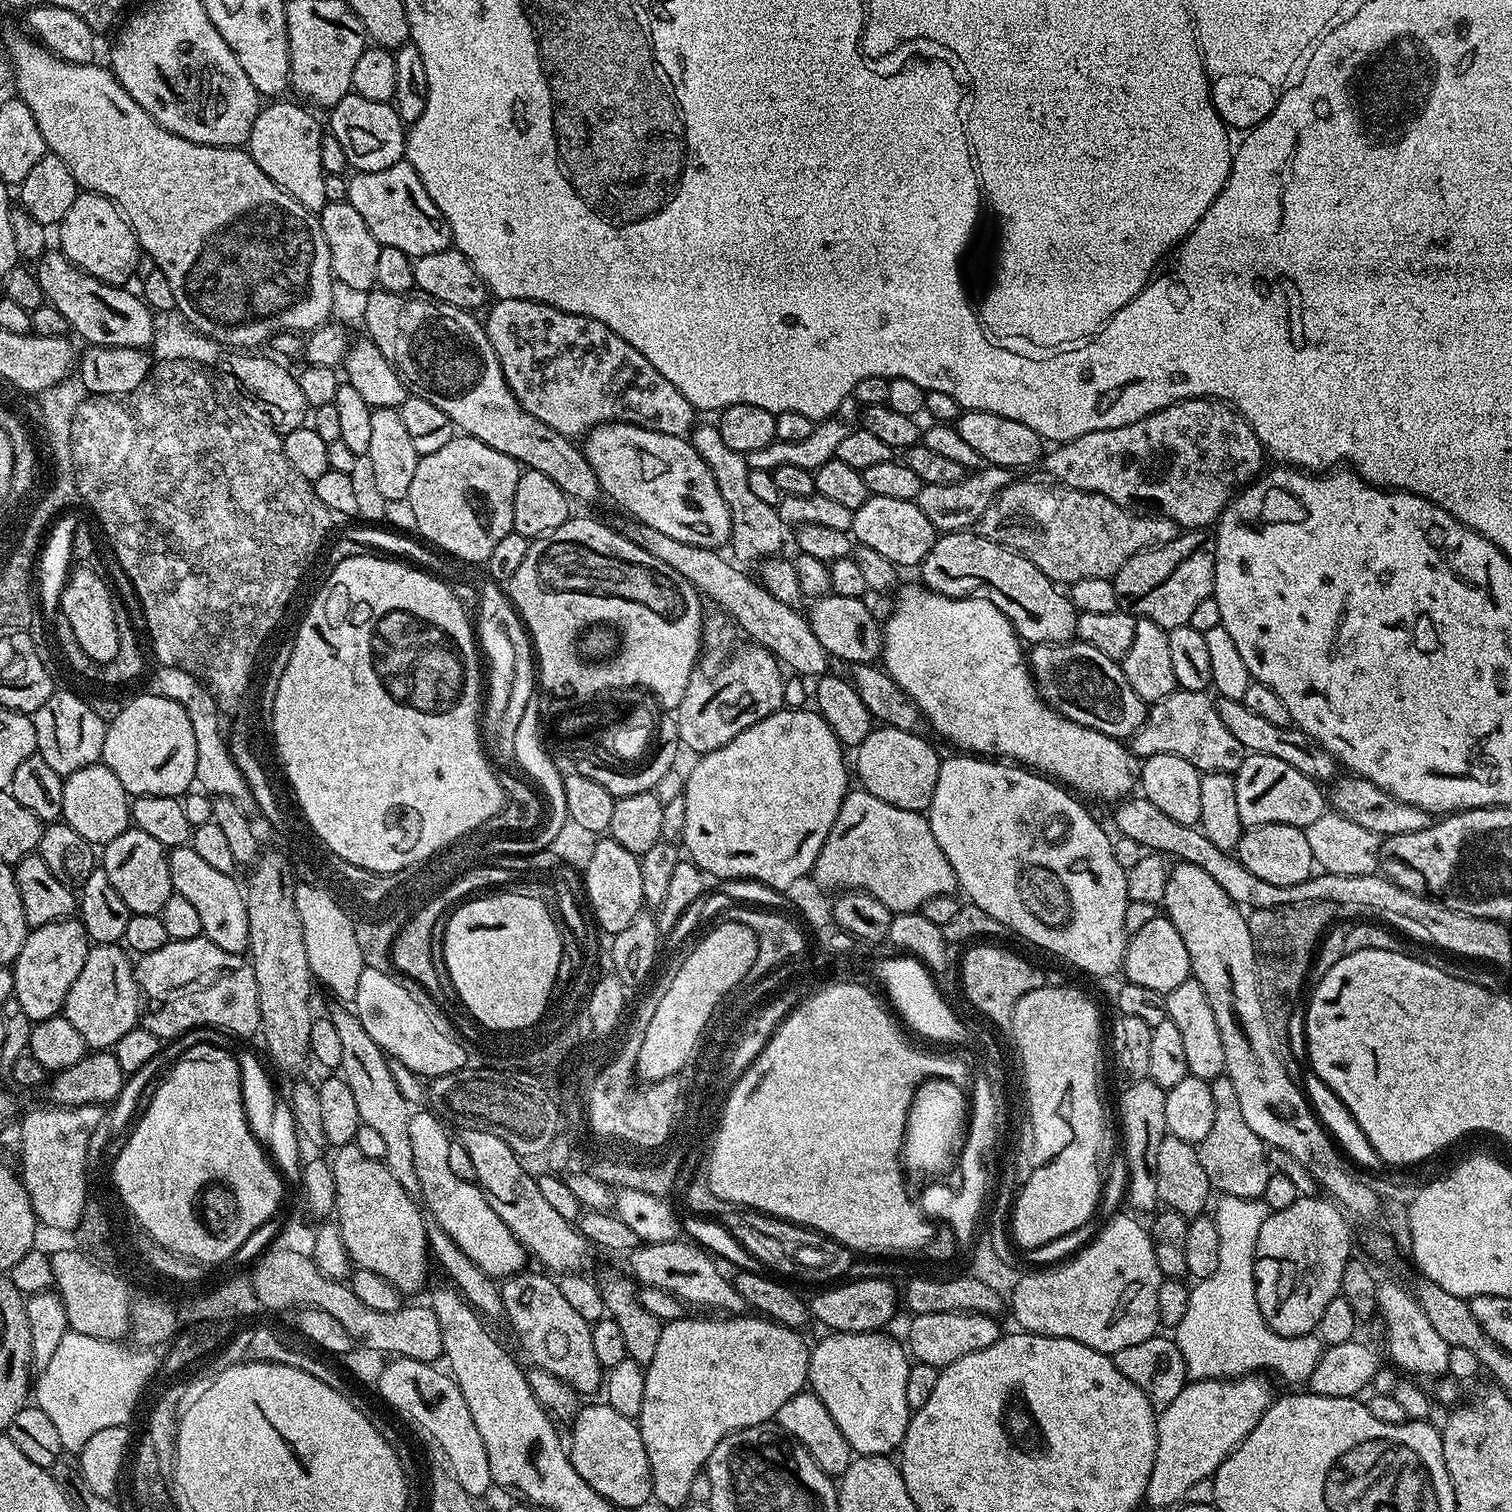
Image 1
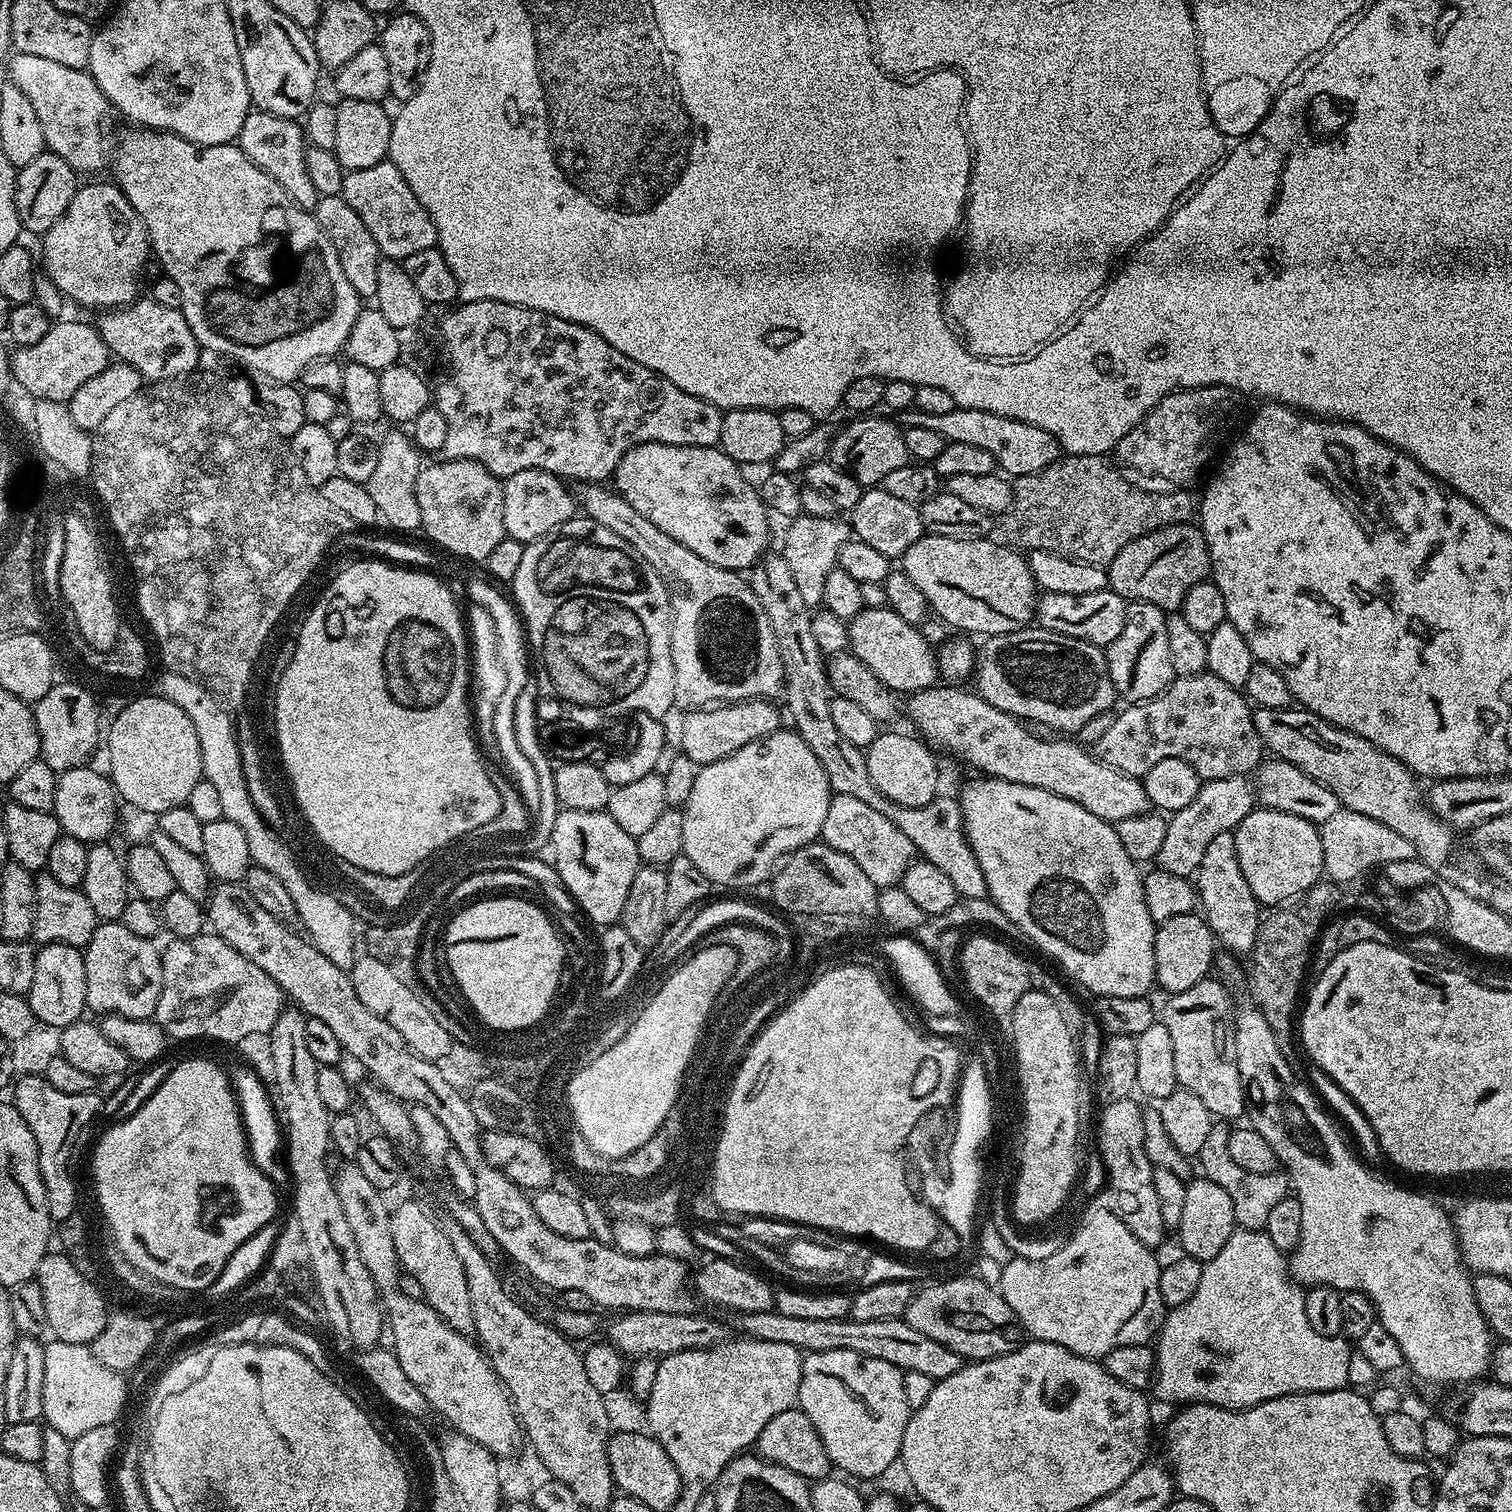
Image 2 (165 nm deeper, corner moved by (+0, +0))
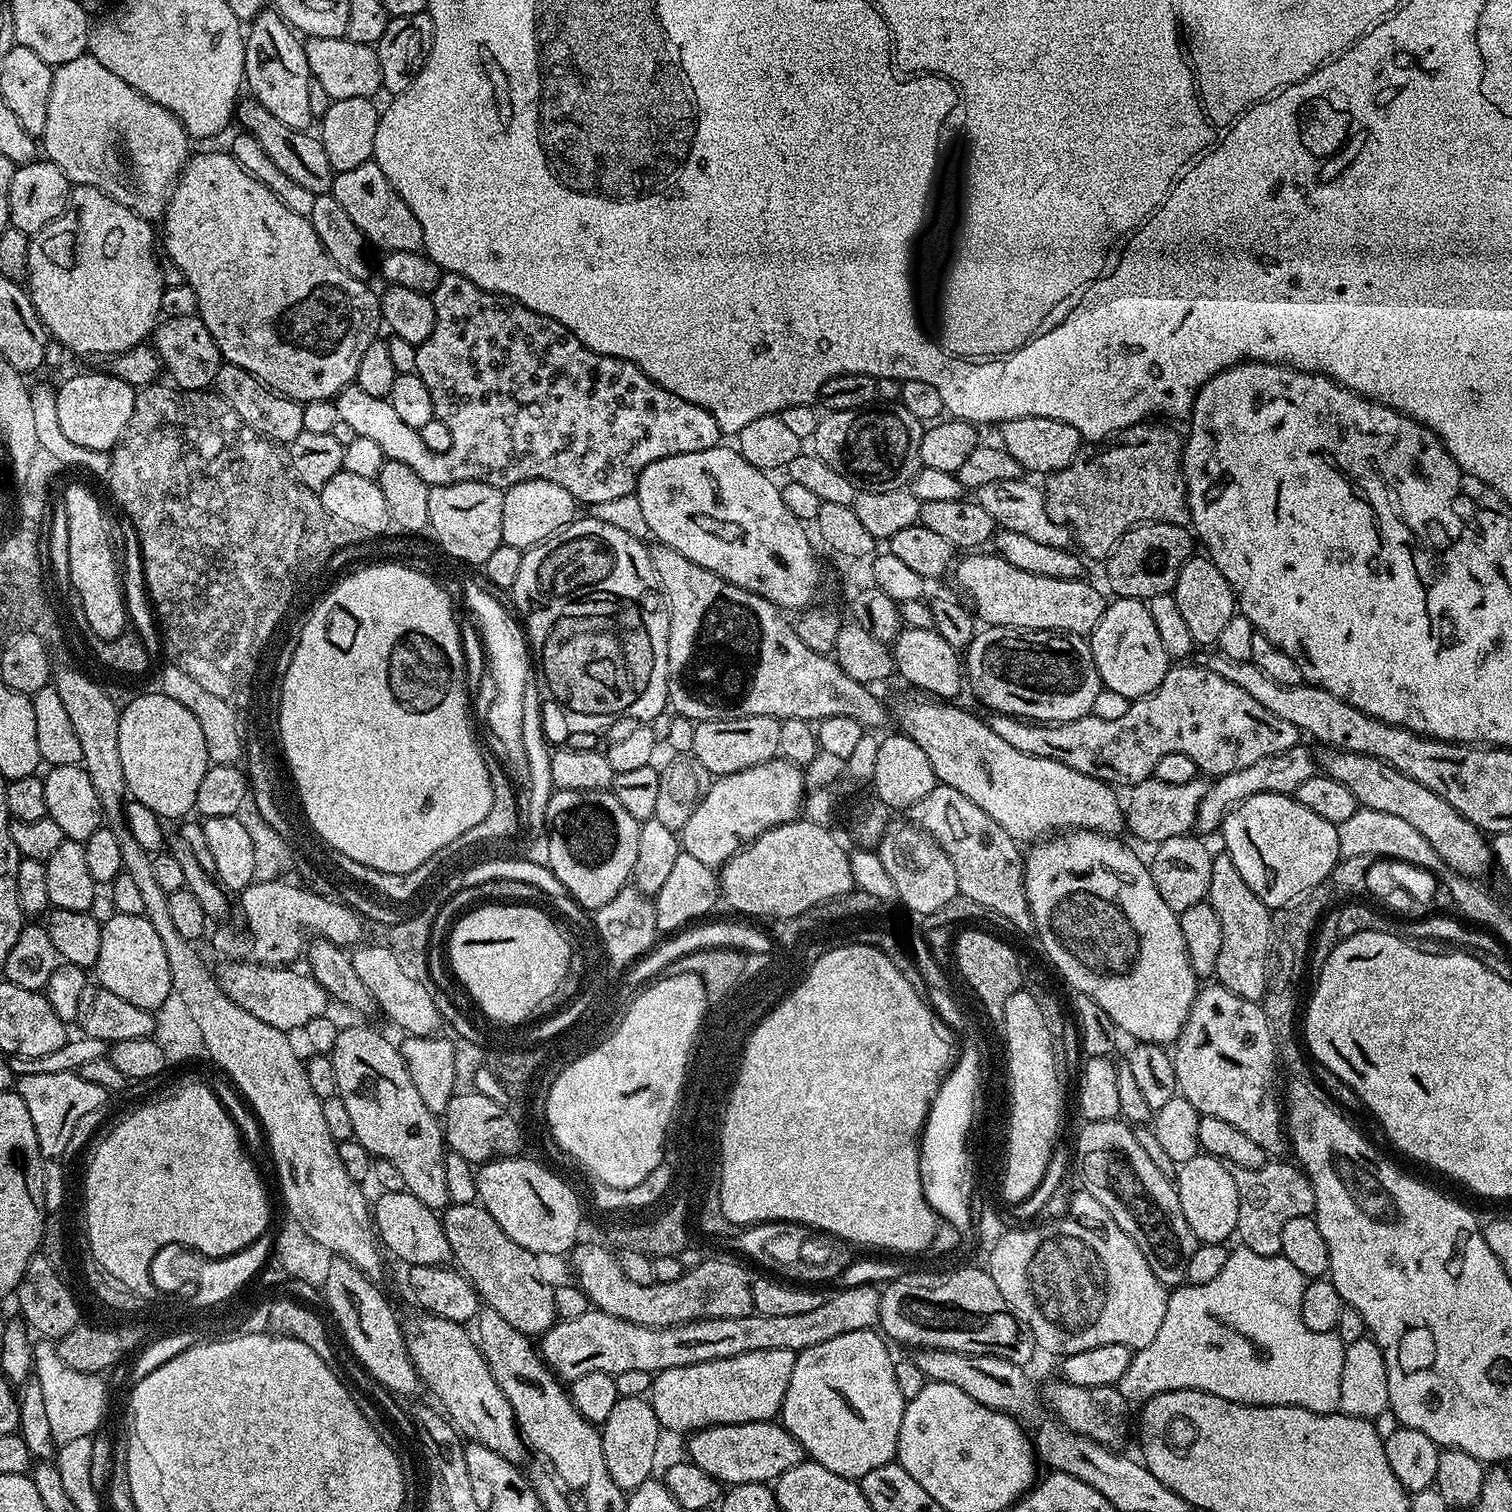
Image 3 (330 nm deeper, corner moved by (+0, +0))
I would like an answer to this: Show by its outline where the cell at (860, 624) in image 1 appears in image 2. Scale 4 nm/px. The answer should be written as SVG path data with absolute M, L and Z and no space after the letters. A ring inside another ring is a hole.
M865 606L848 624L848 648L853 656L856 656L862 662L866 662L866 666L870 666L870 670L874 670L874 674L878 674L880 681L891 692L897 694L921 692L922 690L933 687L937 683L938 660L934 655L934 648L928 645L927 638L920 631L921 629L917 625L906 622L906 618L898 618L898 614L894 614L892 608L887 606L869 608Z

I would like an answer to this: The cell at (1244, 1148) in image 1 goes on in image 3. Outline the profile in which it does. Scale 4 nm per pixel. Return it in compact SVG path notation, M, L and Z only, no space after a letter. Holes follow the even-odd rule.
M1295 1163L1263 1164L1258 1170L1245 1170L1243 1166L1228 1165L1230 1178L1234 1178L1234 1186L1238 1186L1238 1226L1235 1235L1240 1236L1239 1243L1243 1247L1254 1250L1254 1254L1263 1256L1280 1255L1282 1246L1282 1226L1290 1222L1290 1218L1312 1216L1314 1206L1314 1190L1310 1186L1308 1176Z

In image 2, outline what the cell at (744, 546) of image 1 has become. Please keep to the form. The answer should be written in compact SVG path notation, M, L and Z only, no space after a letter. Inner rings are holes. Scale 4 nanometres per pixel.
M765 555L756 561L747 577L749 586L754 590L754 598L762 602L762 610L766 610L766 618L770 618L770 626L774 626L774 638L778 646L778 654L782 658L784 670L784 691L782 700L788 703L786 716L792 719L791 727L814 750L814 758L822 762L822 770L826 770L826 778L833 793L846 798L858 798L858 802L866 802L866 806L878 810L878 814L886 814L906 838L916 847L923 859L929 860L942 874L950 877L957 897L982 898L987 896L986 878L982 876L982 866L978 864L975 850L965 832L964 814L960 809L959 799L952 800L945 794L937 795L935 800L926 802L926 806L898 806L878 786L874 786L870 778L870 770L866 766L865 749L853 746L842 738L842 733L832 721L830 702L834 695L832 684L828 681L826 655L819 648L813 635L811 620L813 609L802 602L802 593L794 582L794 574L790 566L786 566L783 555Z

